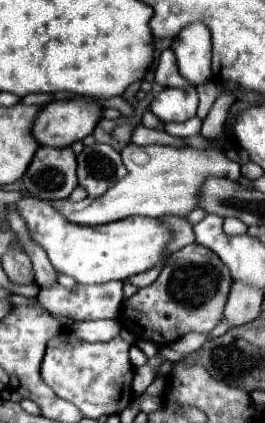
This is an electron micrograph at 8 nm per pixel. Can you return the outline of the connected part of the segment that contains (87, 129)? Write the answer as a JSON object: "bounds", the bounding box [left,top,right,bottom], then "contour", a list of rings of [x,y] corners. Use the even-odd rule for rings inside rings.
{"bounds":[33,98,103,148],"contour":[[[93,98],[57,100],[37,114],[33,136],[41,146],[65,148],[89,136],[101,120],[103,108]]]}

